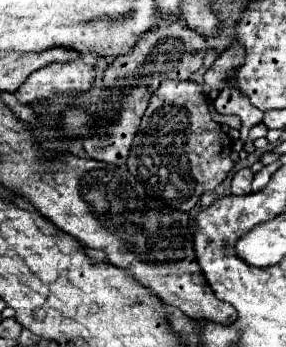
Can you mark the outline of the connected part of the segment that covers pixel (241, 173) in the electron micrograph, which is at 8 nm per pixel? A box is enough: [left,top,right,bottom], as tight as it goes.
[231,167,255,195]

